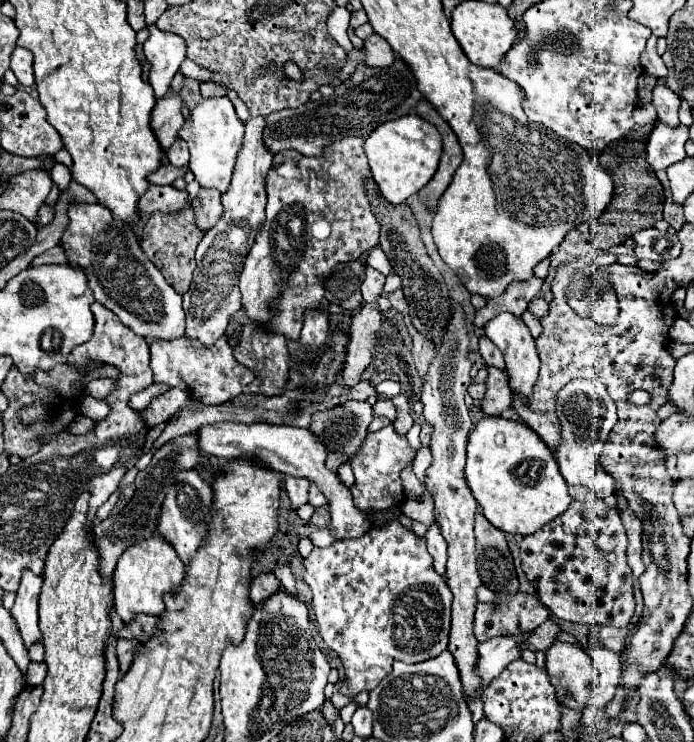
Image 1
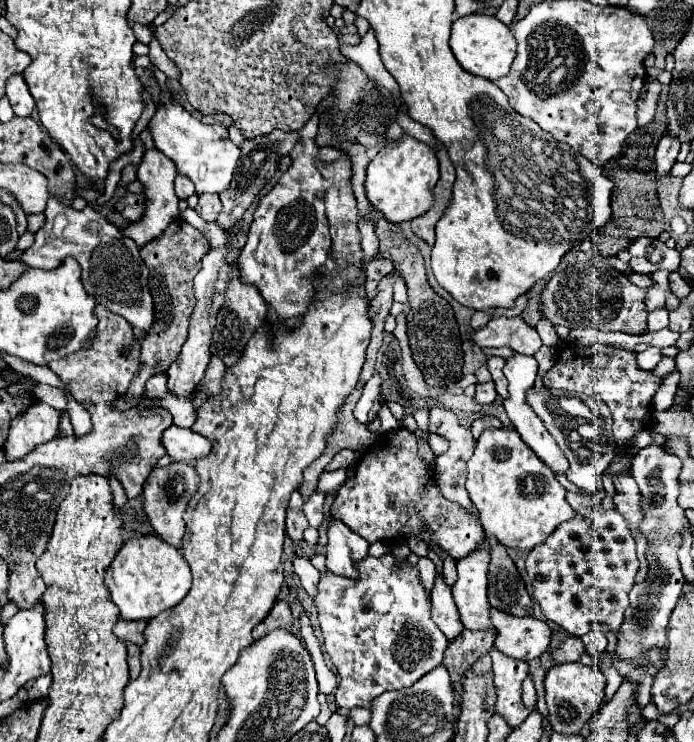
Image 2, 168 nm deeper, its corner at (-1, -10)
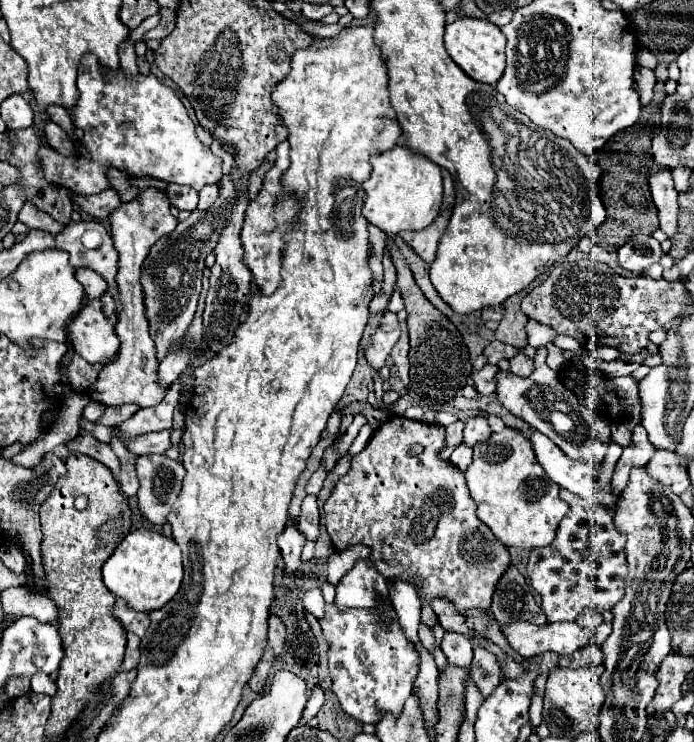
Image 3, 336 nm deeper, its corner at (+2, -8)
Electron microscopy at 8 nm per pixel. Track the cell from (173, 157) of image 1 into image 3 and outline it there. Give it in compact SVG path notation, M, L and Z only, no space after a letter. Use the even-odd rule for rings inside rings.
M169 185L167 193L169 193L169 203L179 211L193 211L197 207L199 197L195 189L189 189L185 185Z

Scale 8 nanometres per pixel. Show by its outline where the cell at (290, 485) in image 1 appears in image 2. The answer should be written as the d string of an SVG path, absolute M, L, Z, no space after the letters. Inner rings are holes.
M296 489L290 497L290 505L288 505L288 515L286 515L286 533L292 537L292 541L300 541L304 529L308 527L308 521L304 517L304 497L302 493Z

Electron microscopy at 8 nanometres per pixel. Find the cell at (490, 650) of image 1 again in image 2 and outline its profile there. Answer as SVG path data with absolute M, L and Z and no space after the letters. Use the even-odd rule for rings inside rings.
M490 609L490 621L498 629L496 637L496 651L520 659L520 661L532 661L540 657L548 645L552 631L544 621L538 621L534 617L514 617L498 609Z

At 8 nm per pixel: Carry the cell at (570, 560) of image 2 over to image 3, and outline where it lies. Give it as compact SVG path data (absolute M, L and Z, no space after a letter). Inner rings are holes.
M559 491L561 499L569 503L567 515L561 519L557 535L553 543L549 543L545 549L533 549L527 573L531 577L533 589L541 595L543 613L547 621L575 621L575 617L589 605L595 605L599 611L609 611L621 597L625 595L625 573L627 573L627 561L625 561L625 539L621 533L617 533L613 525L613 515L607 509L601 509L599 505L591 505L589 501L581 501L581 497Z

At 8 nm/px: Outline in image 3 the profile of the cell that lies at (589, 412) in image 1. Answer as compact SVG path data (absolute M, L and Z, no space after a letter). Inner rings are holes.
M545 346L537 348L536 356L533 359L535 371L527 379L517 377L513 373L499 371L497 399L515 417L527 421L533 429L539 429L539 433L547 435L569 457L599 465L605 457L605 451L607 451L607 445L611 439L609 421L577 401L577 397L559 381L557 373L547 367L546 357L547 348Z

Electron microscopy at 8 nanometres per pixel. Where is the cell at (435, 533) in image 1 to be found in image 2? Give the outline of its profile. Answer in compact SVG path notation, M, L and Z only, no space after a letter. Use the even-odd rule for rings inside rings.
M436 573L432 587L432 619L444 631L444 635L454 641L462 633L460 615L452 597L452 587L444 581L444 573Z

